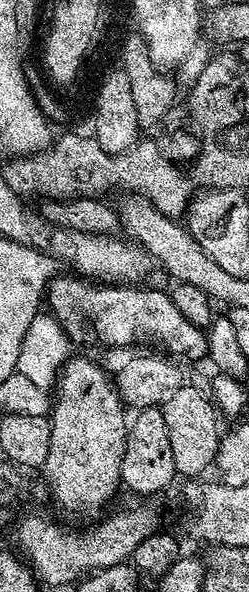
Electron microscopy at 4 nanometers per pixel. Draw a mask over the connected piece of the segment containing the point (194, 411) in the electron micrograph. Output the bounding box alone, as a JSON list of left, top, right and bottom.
[161,385,223,477]

